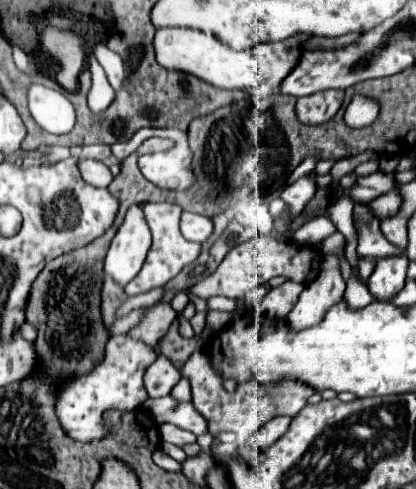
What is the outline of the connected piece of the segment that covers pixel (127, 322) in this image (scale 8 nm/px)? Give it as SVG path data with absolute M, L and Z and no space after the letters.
M141 307L141 309L133 309L133 311L131 311L131 313L127 313L125 317L117 319L117 323L109 327L109 333L111 333L111 335L119 335L119 333L123 335L123 333L127 333L129 329L133 329L135 325L139 325L139 323L141 323L141 319L145 317L147 309L149 309L149 307Z

